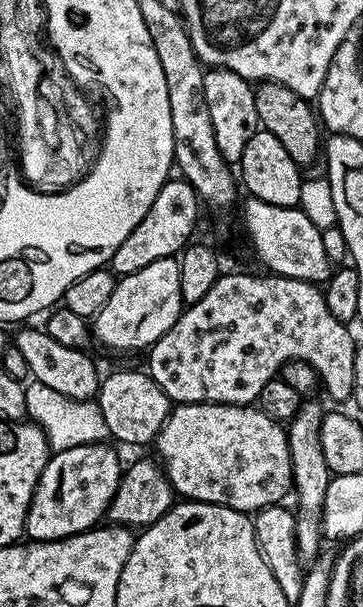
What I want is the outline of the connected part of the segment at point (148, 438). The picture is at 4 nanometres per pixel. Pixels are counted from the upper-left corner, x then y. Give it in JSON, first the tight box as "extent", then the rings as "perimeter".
{"extent":[97,369,173,446],"perimeter":[[[123,369],[102,378],[97,398],[97,411],[105,419],[105,427],[112,438],[127,445],[150,446],[159,436],[161,427],[173,408],[173,402],[161,391],[150,372],[138,373],[135,369]]]}

